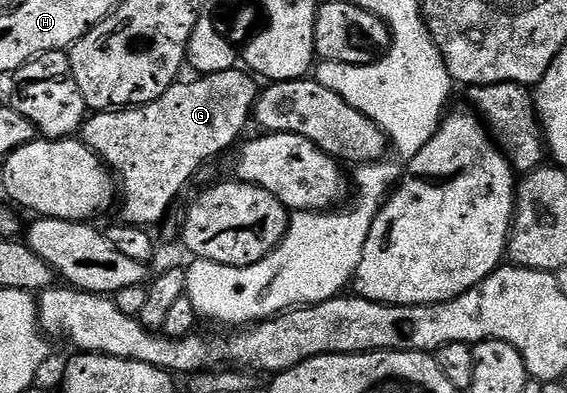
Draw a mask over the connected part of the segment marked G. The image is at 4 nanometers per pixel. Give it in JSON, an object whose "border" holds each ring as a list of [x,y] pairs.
{"border":[[[234,68],[194,79],[194,82],[174,82],[167,92],[163,92],[163,96],[159,96],[159,100],[148,102],[145,106],[94,113],[83,127],[85,145],[94,150],[119,179],[119,198],[125,201],[121,214],[128,225],[153,228],[156,222],[163,221],[173,201],[180,196],[181,189],[196,176],[197,169],[204,162],[219,157],[228,146],[236,147],[245,125],[250,125],[253,105],[259,93],[258,79],[252,73]]]}

